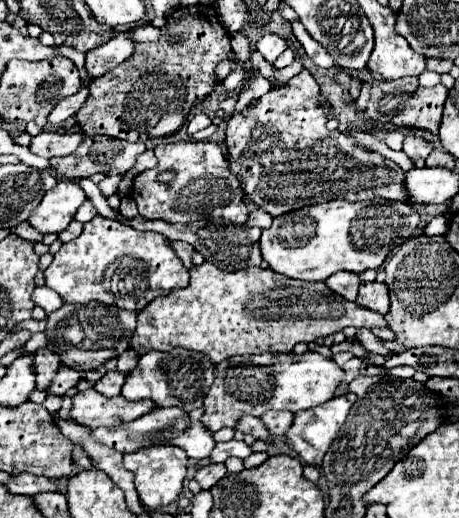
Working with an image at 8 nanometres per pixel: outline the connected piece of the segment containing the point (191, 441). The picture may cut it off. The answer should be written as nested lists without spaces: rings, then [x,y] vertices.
[[[154,408],[152,412],[128,422],[128,426],[118,426],[118,428],[98,428],[94,430],[94,436],[116,448],[118,452],[122,454],[130,454],[130,452],[136,452],[140,448],[146,448],[146,446],[158,446],[158,444],[170,444],[170,446],[178,446],[178,448],[184,448],[188,458],[196,458],[196,460],[202,460],[202,458],[208,458],[210,450],[214,448],[214,438],[212,438],[212,432],[208,432],[202,422],[194,422],[190,420],[190,416],[182,410],[182,408]]]

